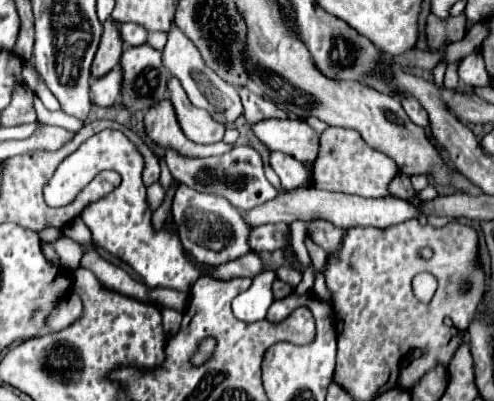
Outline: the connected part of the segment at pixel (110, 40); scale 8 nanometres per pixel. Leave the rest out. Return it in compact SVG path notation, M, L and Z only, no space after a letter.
M106 21L100 47L92 63L92 75L104 77L106 73L110 73L114 67L118 67L120 55L122 55L122 39L118 39L118 31L114 31L114 21Z

